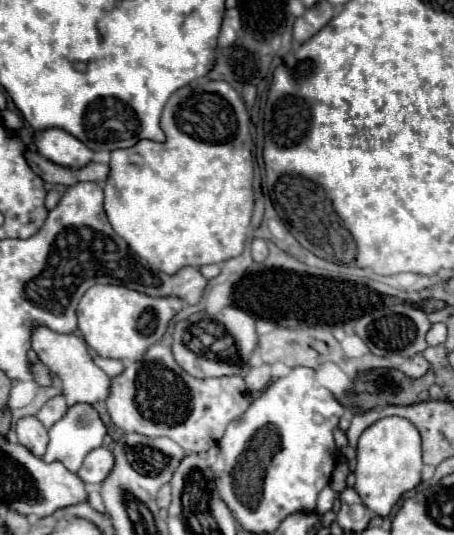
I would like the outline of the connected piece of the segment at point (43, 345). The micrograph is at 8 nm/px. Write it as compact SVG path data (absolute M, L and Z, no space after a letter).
M36 326L32 330L32 350L62 380L68 406L74 406L80 402L94 404L94 402L106 400L110 378L92 362L92 356L88 354L88 348L82 338L78 338L76 334L60 334L46 326Z

